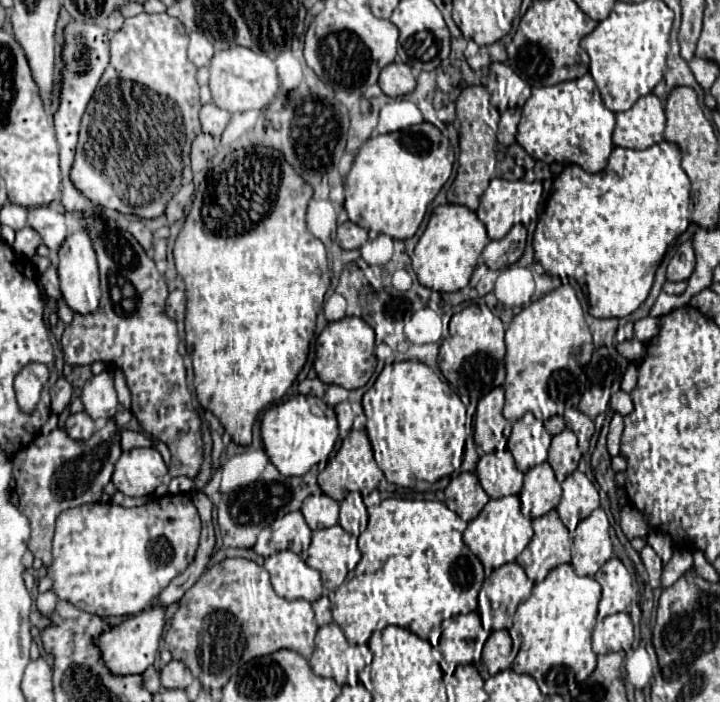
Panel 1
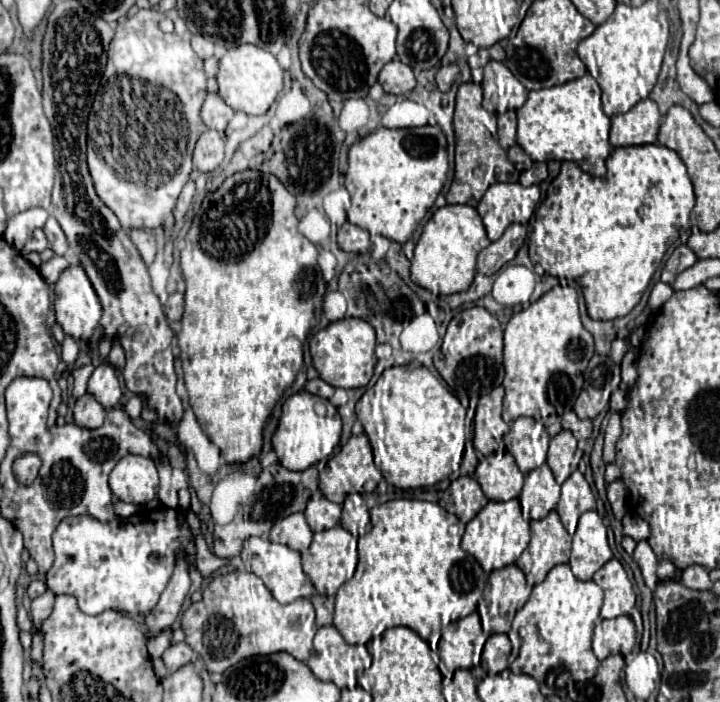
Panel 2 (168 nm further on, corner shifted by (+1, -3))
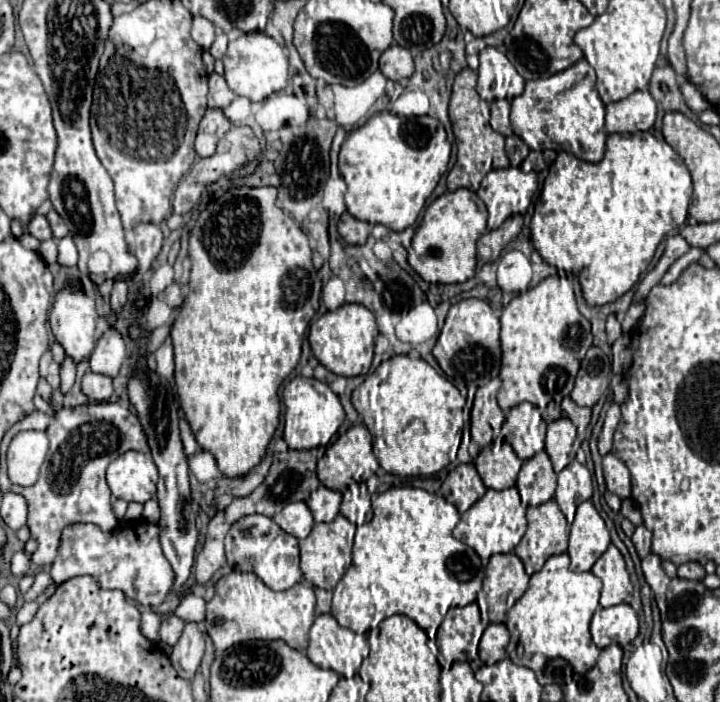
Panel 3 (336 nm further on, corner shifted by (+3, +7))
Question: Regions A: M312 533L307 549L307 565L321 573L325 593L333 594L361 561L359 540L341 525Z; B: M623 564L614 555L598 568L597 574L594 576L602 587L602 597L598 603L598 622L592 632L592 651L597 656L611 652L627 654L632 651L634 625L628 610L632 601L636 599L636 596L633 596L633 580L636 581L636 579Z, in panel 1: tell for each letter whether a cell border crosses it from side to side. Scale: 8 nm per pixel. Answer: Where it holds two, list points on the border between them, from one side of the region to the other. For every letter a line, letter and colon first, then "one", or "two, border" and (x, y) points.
A: two, border (349, 533), (350, 537), (344, 553), (347, 574)
B: two, border (627, 611), (608, 614), (598, 620)

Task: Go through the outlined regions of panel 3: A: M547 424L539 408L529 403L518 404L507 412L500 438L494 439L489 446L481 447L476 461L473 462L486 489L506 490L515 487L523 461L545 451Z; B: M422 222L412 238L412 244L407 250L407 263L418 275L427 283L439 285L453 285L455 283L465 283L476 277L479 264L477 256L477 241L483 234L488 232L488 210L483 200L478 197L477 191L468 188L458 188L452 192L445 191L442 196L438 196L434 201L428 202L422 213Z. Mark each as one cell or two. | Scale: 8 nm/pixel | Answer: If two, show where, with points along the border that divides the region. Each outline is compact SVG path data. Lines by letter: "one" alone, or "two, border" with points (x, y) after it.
A: two, border (500, 438), (509, 444), (513, 452), (522, 461)
B: one

